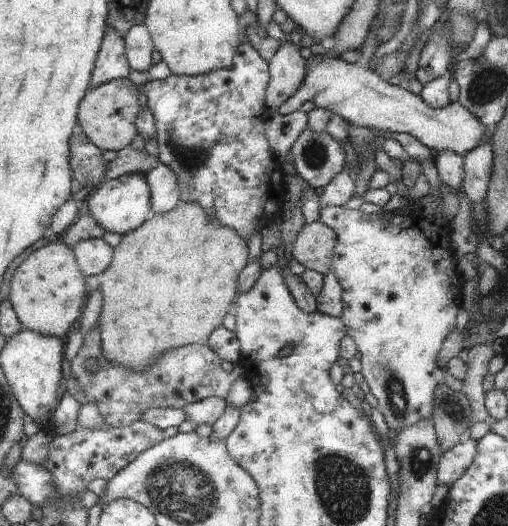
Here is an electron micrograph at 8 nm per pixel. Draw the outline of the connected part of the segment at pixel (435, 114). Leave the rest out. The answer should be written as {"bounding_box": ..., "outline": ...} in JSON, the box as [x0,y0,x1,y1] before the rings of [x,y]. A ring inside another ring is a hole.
{"bounding_box":[280,22,488,157],"outline":[[[379,22],[371,26],[371,34],[360,49],[361,57],[356,63],[349,63],[340,58],[330,58],[326,55],[313,55],[308,60],[306,84],[281,107],[280,113],[290,115],[300,111],[301,106],[310,101],[317,107],[340,114],[357,126],[384,132],[388,130],[413,134],[423,144],[439,152],[457,152],[464,157],[471,154],[473,148],[477,148],[483,142],[488,128],[478,117],[473,116],[464,104],[456,102],[443,110],[433,108],[422,95],[411,92],[404,85],[396,86],[387,82],[387,79],[373,70],[371,57],[378,47],[378,27]]]}

